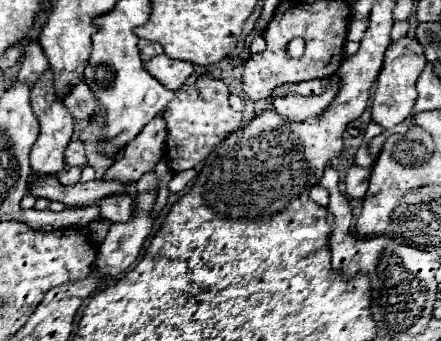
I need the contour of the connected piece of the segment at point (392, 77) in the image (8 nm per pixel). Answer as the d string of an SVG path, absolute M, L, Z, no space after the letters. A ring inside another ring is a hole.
M403 36L401 40L393 42L387 48L383 68L381 68L379 78L377 78L377 88L375 88L375 94L373 94L373 106L371 106L371 118L383 130L393 128L395 124L403 122L411 114L411 108L413 108L415 98L417 98L415 80L419 78L423 66L425 66L425 54L423 54L421 44L415 38Z

